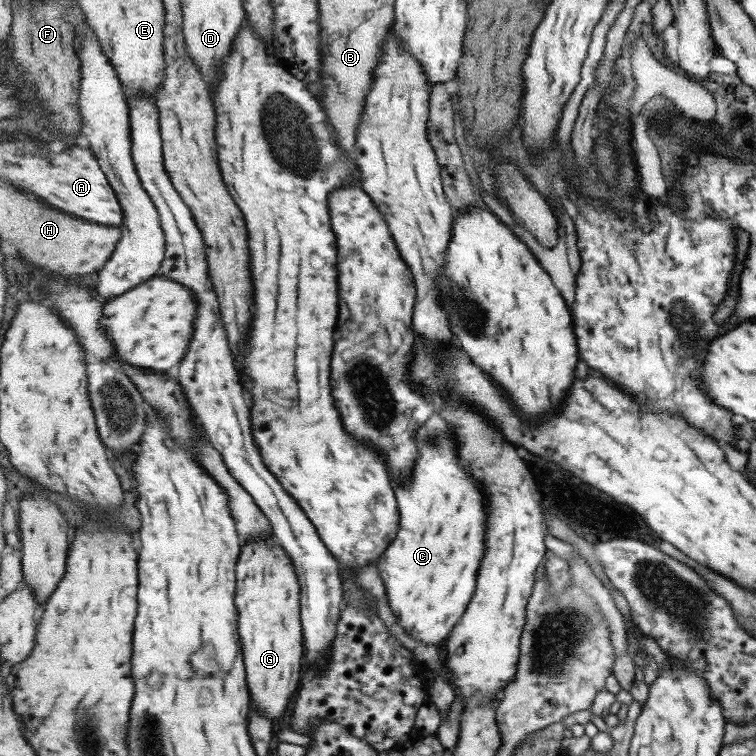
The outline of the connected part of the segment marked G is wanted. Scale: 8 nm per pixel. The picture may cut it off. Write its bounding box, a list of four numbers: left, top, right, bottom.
[235,536,305,720]

